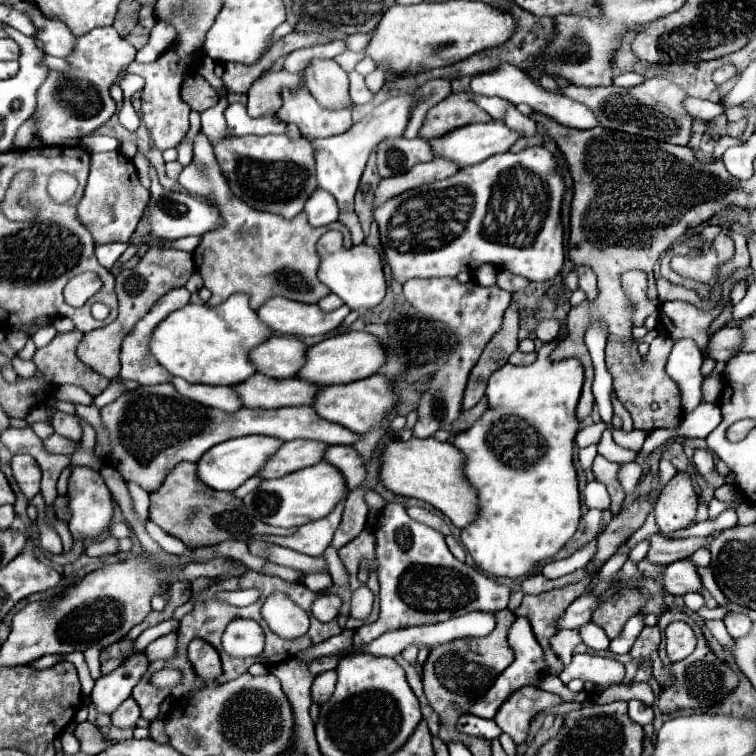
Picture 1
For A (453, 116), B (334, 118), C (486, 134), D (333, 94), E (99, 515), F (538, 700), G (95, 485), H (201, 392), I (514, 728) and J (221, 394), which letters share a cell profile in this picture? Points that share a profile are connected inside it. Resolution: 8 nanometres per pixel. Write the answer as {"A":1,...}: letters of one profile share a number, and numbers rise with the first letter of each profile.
{"A":1,"B":2,"C":3,"D":4,"E":5,"F":6,"G":5,"H":7,"I":6,"J":7}

